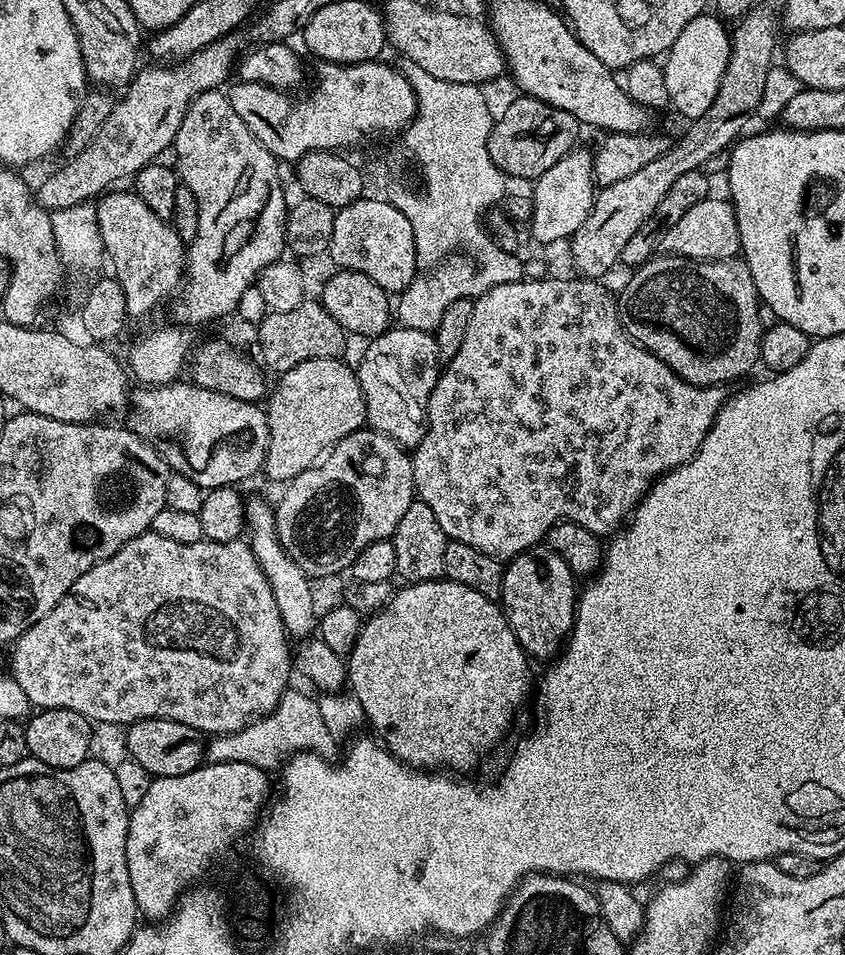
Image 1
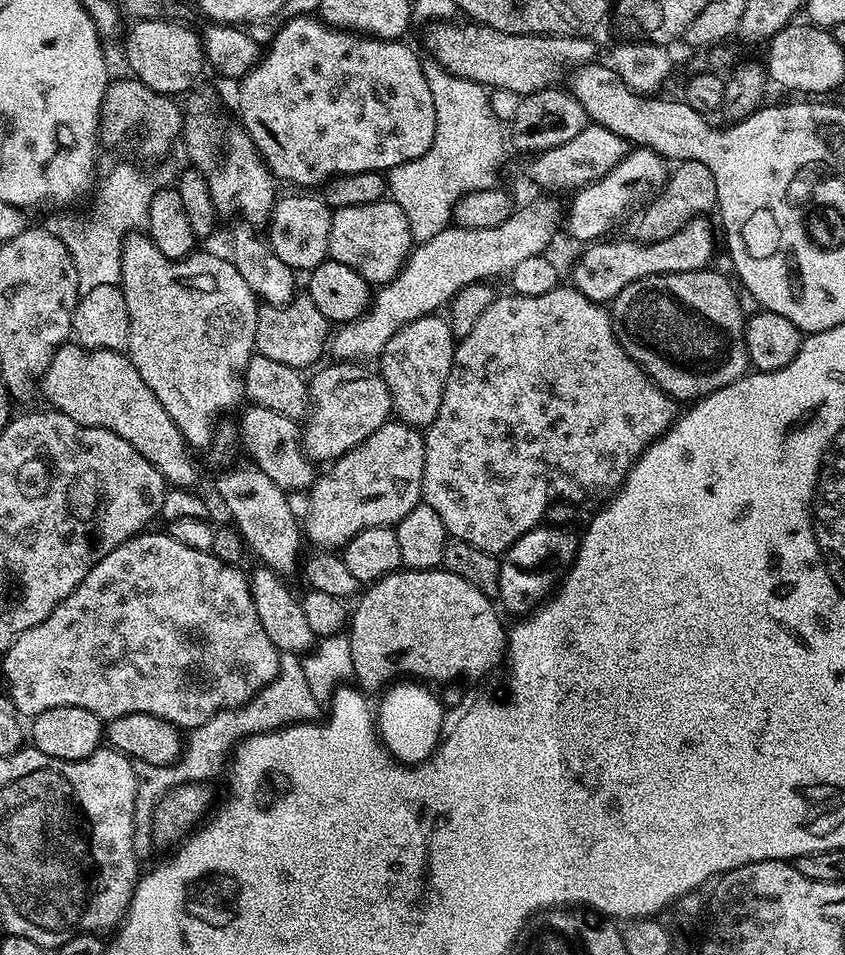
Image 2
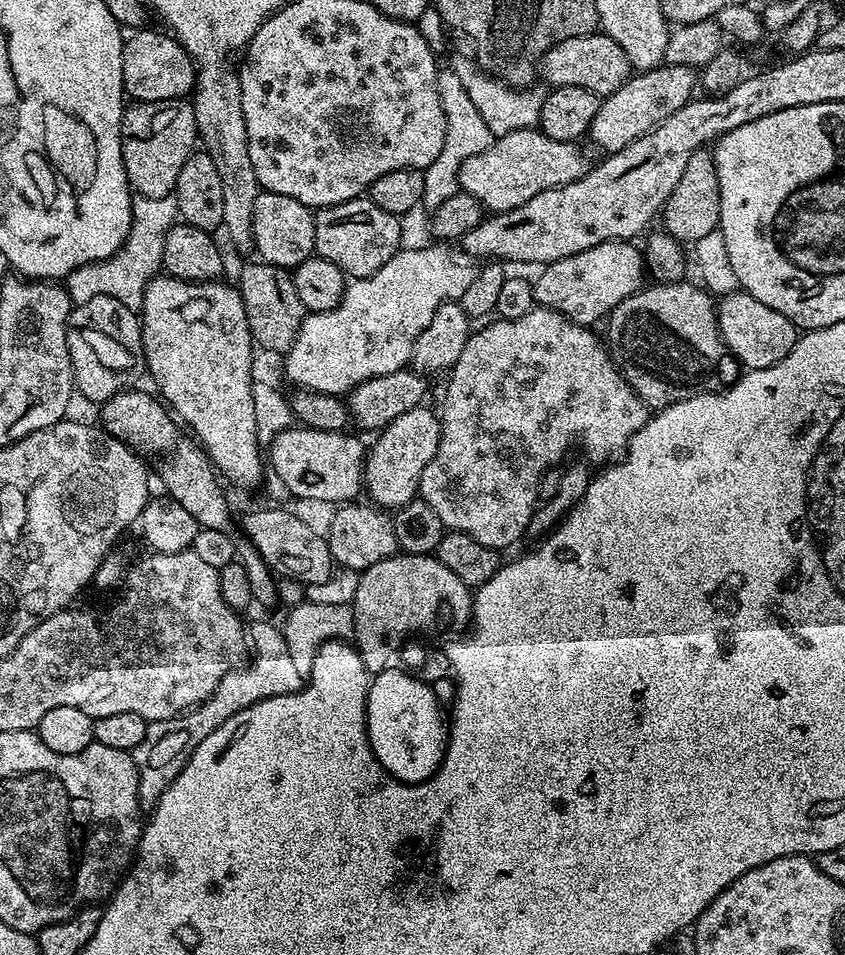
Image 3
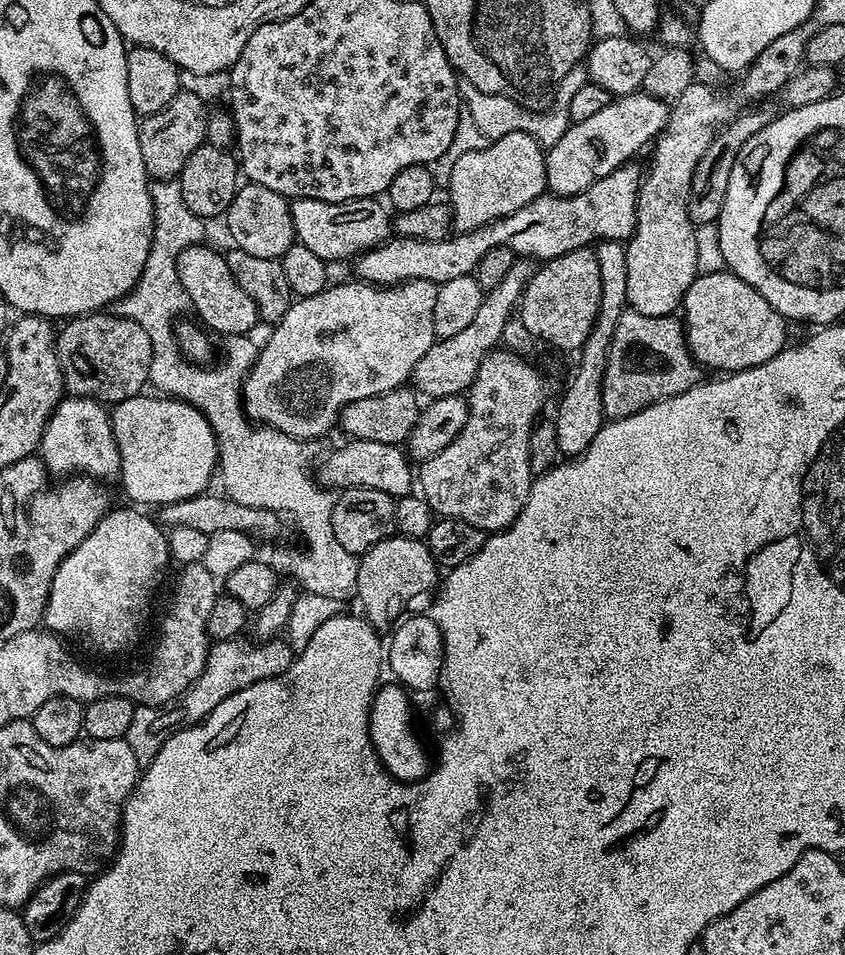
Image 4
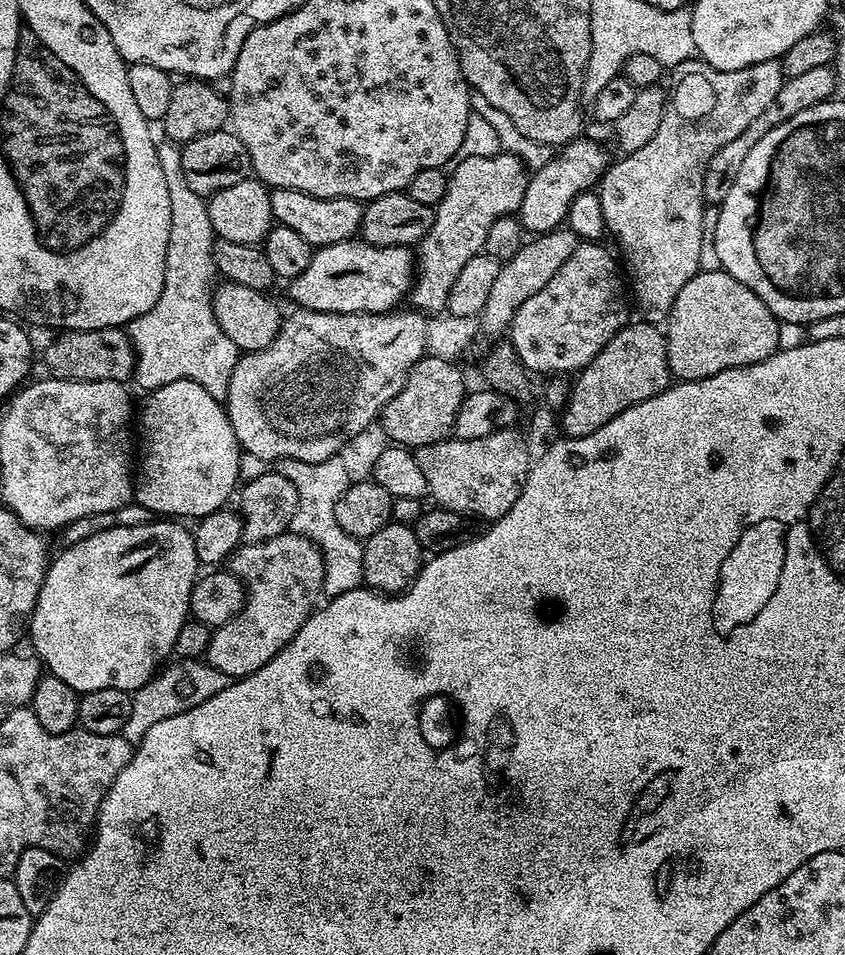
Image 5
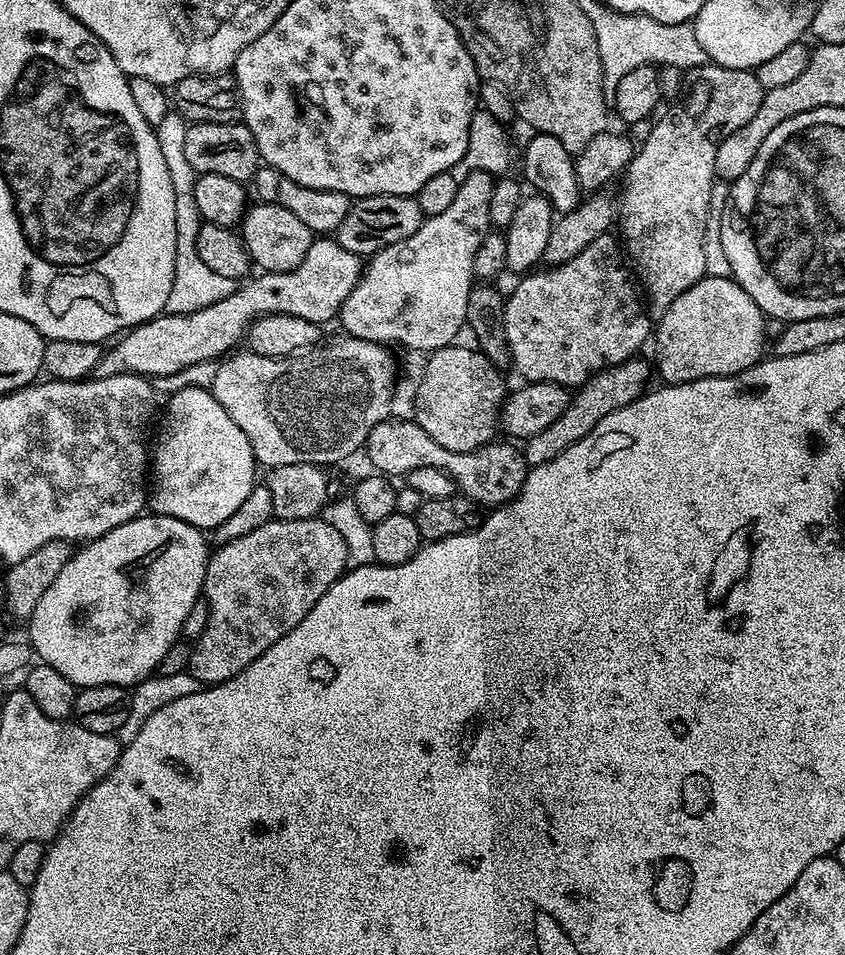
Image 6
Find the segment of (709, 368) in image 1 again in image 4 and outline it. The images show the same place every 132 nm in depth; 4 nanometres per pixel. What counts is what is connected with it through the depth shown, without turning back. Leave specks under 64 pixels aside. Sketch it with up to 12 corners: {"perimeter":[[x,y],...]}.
{"perimeter":[[625,310],[602,378],[609,421],[701,383],[675,315]]}

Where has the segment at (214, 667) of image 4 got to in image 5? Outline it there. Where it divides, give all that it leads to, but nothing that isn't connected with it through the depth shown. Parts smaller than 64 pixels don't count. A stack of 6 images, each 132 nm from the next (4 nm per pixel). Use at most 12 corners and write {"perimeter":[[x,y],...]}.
{"perimeter":[[177,659],[131,693],[122,733],[139,744],[162,718],[202,706],[229,676]]}

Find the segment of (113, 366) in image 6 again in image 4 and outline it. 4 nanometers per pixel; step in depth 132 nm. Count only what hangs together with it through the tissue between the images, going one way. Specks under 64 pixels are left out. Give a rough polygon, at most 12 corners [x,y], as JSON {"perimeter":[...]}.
{"perimeter":[[642,168],[545,194],[447,240],[389,238],[355,257],[377,286],[471,276],[486,250],[532,262],[636,228]]}

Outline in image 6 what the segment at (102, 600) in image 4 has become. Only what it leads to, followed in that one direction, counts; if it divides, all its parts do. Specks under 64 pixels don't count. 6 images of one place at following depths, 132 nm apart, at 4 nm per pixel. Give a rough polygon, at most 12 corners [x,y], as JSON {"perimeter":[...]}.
{"perimeter":[[141,514],[27,621],[77,689],[135,686],[181,639],[210,547]]}

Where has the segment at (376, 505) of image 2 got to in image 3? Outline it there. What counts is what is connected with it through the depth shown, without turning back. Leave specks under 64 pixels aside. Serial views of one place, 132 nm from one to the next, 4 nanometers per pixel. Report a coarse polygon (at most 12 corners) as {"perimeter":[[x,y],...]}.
{"perimeter":[[406,410],[366,452],[362,488],[395,510],[417,499],[440,417]]}

